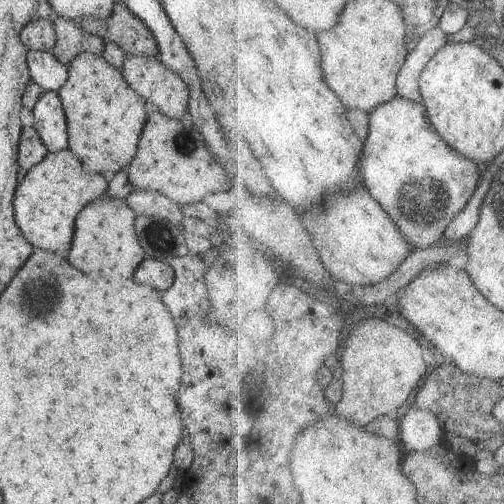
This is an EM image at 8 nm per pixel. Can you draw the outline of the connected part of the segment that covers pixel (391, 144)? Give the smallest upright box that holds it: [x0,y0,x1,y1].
[361,95,484,249]

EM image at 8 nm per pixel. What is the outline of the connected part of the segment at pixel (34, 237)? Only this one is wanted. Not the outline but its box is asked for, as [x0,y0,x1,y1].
[12,148,108,256]

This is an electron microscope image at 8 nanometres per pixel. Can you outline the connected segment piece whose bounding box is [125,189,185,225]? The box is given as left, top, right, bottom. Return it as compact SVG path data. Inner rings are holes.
M134 189L125 201L137 216L162 217L175 225L179 225L185 216L180 205L157 192Z

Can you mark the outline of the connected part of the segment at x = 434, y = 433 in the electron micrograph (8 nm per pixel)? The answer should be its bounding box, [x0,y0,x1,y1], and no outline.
[400,405,446,452]

